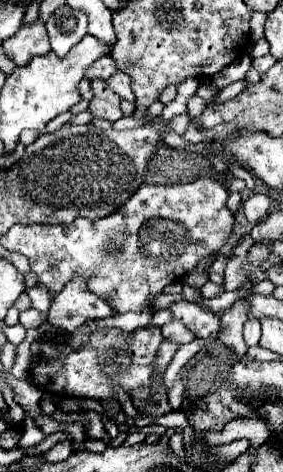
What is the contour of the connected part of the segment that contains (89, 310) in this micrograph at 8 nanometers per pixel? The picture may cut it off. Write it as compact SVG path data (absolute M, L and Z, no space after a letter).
M73 279L59 295L55 295L47 321L65 333L73 333L73 329L81 327L89 319L103 319L111 315L113 311L103 299L83 291L83 279Z

